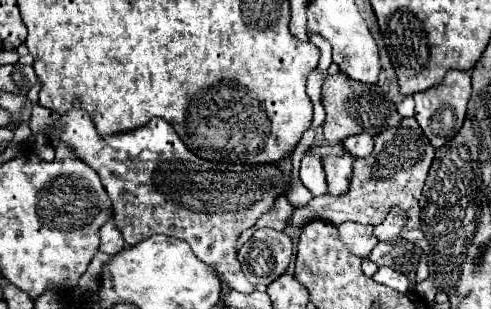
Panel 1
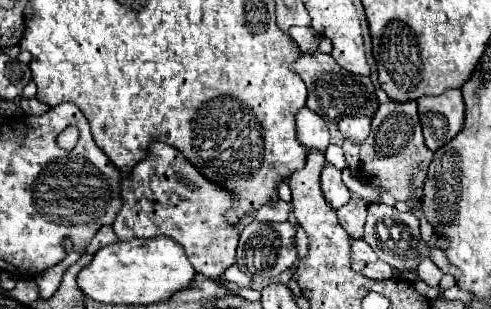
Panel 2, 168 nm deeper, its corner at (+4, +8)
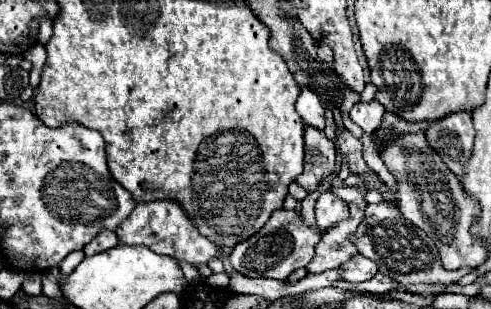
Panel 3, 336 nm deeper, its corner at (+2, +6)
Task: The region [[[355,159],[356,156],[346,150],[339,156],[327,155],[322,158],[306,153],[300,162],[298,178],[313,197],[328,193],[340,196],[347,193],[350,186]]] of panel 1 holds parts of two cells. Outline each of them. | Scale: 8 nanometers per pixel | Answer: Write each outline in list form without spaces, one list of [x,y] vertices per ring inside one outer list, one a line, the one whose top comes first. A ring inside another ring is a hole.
[[[343,150],[343,154],[339,154],[339,156],[322,157],[329,194],[340,196],[347,193],[353,177],[355,159],[356,156],[346,150]]]
[[[304,154],[300,162],[300,171],[298,178],[301,179],[302,186],[311,192],[313,197],[324,196],[328,194],[325,172],[323,171],[322,158]]]

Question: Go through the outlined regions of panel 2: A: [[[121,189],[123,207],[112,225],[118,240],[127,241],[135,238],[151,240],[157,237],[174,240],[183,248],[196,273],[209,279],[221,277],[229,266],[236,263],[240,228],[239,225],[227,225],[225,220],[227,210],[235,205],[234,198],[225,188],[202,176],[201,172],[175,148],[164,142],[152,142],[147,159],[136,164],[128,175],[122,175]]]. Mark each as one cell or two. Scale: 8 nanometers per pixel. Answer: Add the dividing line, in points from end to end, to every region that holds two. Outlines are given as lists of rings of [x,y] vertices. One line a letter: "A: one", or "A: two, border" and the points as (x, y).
A: one

